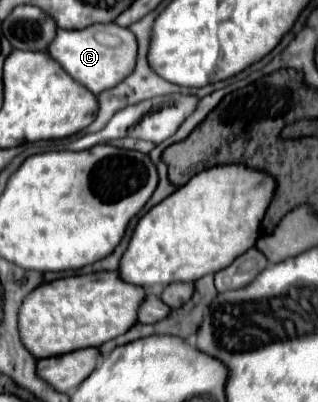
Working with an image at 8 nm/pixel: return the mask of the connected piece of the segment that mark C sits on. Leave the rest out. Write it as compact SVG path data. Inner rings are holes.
M107 23L107 25L91 25L79 31L57 29L53 43L49 43L45 51L65 69L65 73L69 73L75 81L79 81L93 95L97 95L121 83L133 71L137 41L129 29Z

